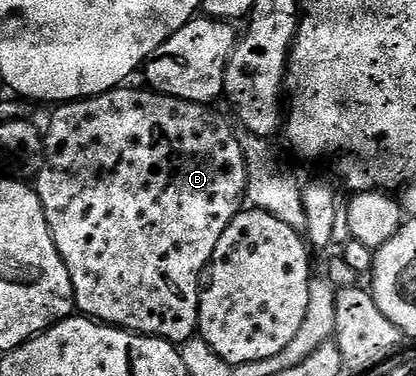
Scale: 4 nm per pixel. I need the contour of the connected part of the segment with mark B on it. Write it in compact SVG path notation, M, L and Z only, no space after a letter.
M119 88L109 90L107 94L97 94L95 98L83 98L77 102L67 102L59 105L58 110L54 114L54 119L50 122L50 131L44 134L44 157L40 163L40 169L37 171L36 189L42 207L46 213L46 219L50 225L50 231L54 237L56 248L60 252L60 256L64 260L64 264L70 273L70 279L74 285L74 304L79 315L94 319L108 326L118 326L121 330L130 330L134 334L146 334L149 338L162 338L166 342L175 344L185 344L191 338L198 334L198 299L200 297L200 282L198 286L198 277L203 277L204 271L214 261L214 253L216 252L216 244L220 240L220 236L224 236L224 228L228 228L228 224L232 224L232 220L243 209L244 199L246 196L246 170L244 162L244 153L240 152L239 142L234 135L234 126L226 123L220 115L214 111L209 105L200 102L185 102L179 98L173 98L167 94L159 94L149 88L141 88L142 90L126 90L127 88Z

